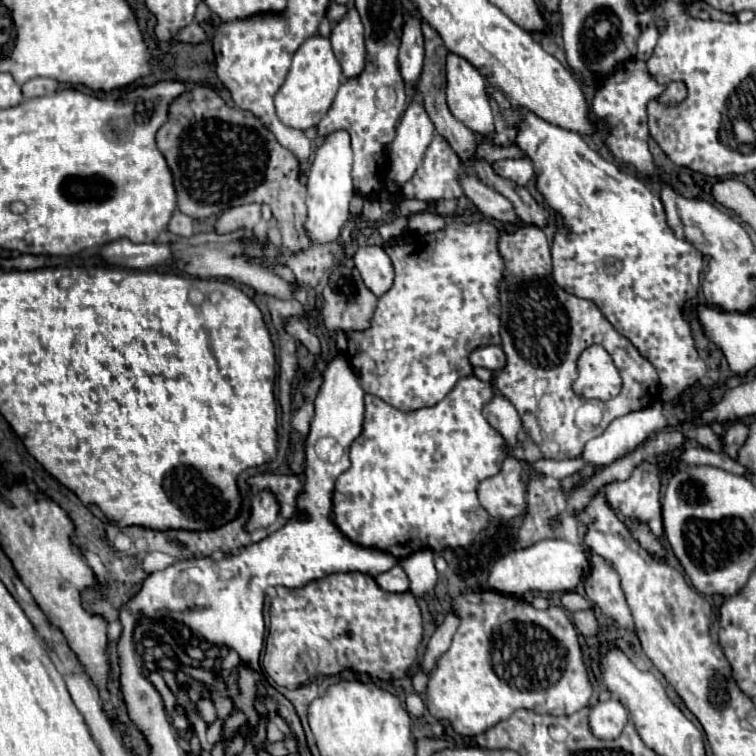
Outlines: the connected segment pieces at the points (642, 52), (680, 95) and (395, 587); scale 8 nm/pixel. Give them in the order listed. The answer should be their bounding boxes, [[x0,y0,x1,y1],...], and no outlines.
[[637,22,661,60],[659,82,687,104],[375,564,409,592]]

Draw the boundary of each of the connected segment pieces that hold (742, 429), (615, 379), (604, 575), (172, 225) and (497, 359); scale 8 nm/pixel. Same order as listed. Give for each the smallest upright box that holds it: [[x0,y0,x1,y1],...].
[[723,422,747,458],[573,344,621,402],[585,554,635,632],[169,210,193,238],[471,346,505,372]]

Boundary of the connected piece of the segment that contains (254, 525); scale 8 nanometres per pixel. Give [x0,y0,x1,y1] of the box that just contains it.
[245,492,279,532]

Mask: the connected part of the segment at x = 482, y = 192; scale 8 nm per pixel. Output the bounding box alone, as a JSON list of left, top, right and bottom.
[459,176,521,224]

